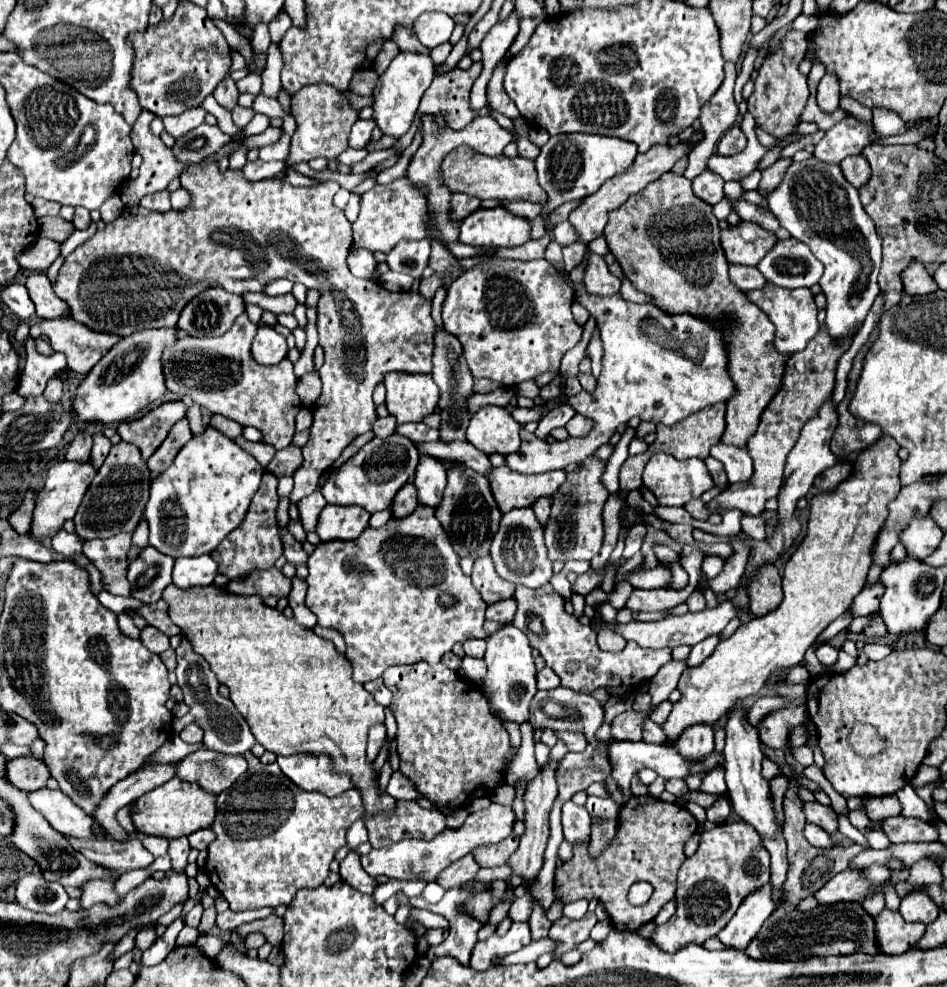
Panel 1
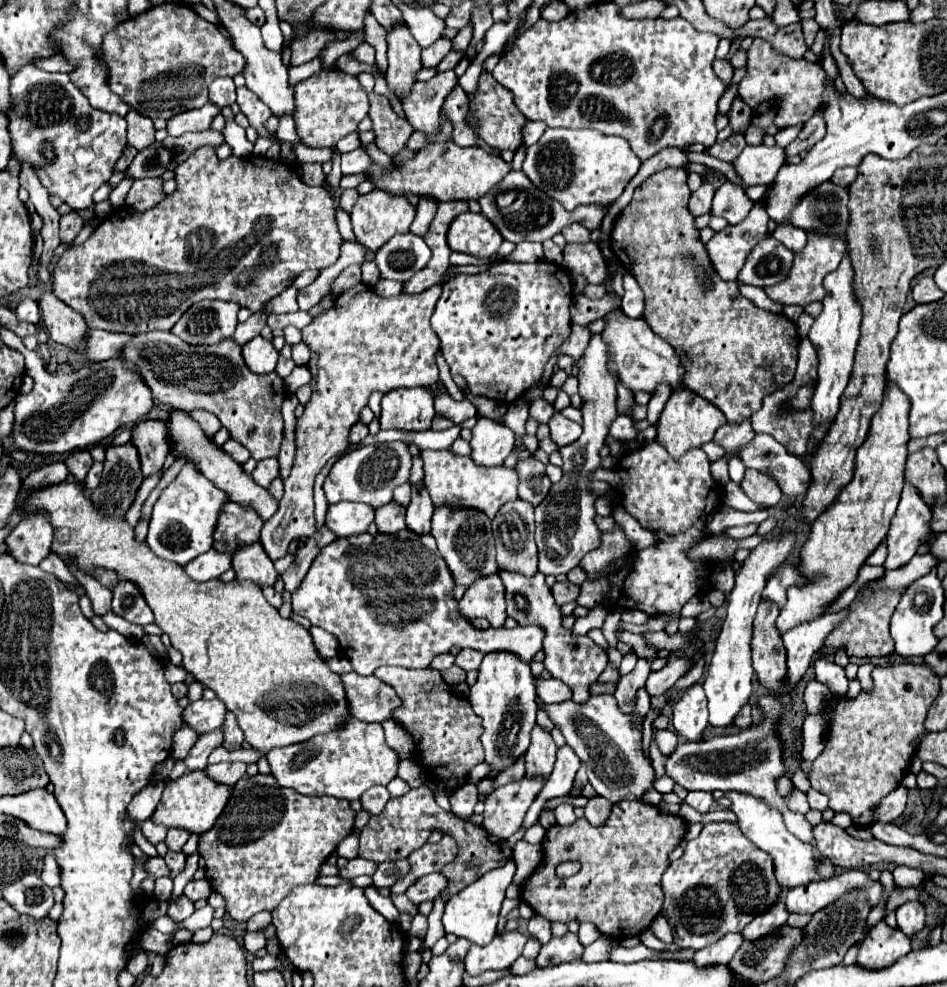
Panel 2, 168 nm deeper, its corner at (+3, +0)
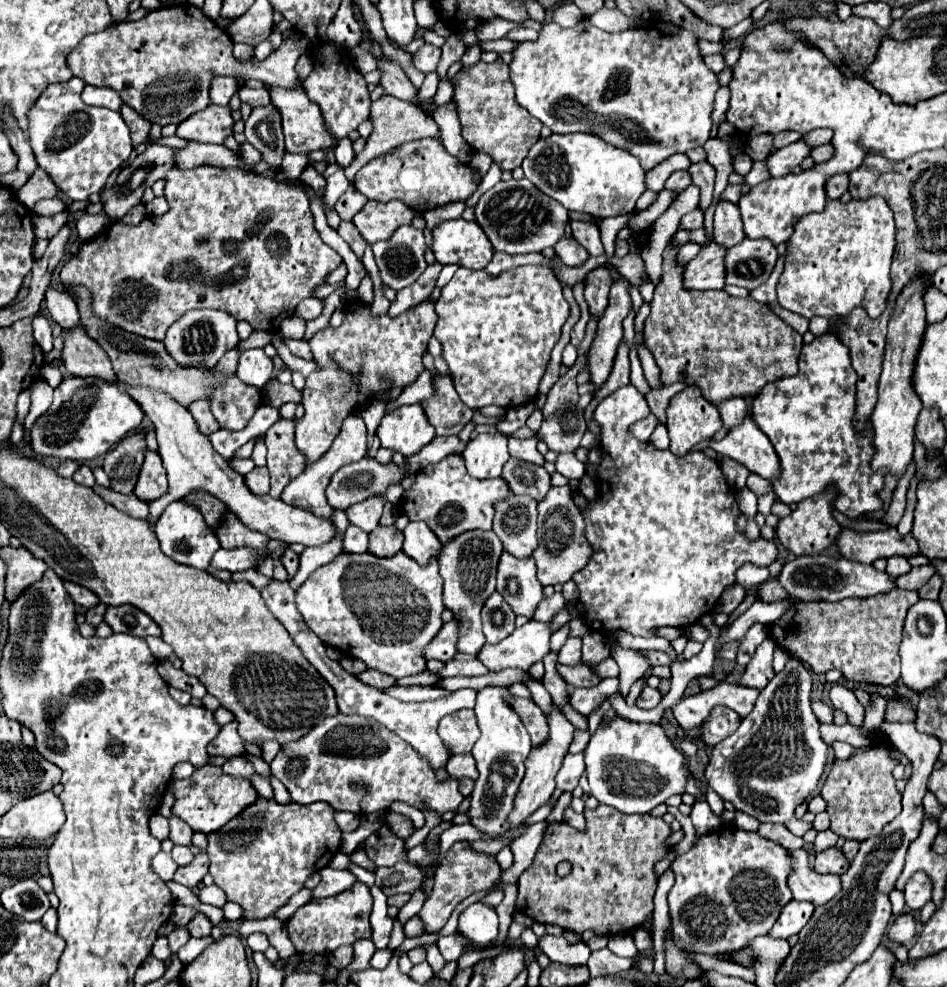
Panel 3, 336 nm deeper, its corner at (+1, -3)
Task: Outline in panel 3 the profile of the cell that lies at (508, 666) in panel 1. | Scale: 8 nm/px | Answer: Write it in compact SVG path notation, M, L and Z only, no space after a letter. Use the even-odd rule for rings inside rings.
M484 686L478 690L476 698L476 718L478 728L482 732L480 740L472 748L472 756L476 758L478 766L478 780L472 790L472 804L470 804L470 822L488 834L502 834L510 830L506 818L512 810L514 794L524 778L524 762L528 758L528 752L532 750L528 732L518 716L518 712L510 704L510 688L508 686Z

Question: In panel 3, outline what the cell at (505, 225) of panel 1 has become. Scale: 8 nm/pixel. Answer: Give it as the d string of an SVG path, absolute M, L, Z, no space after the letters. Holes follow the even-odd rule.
M464 218L448 220L436 226L432 236L432 252L440 264L482 270L492 260L494 248L476 222L466 222Z

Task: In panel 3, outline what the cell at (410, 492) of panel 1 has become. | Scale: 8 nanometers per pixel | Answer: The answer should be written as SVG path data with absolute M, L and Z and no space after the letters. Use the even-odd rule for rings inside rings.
M378 526L370 532L368 552L376 556L394 556L402 548L402 532L396 532L394 526Z

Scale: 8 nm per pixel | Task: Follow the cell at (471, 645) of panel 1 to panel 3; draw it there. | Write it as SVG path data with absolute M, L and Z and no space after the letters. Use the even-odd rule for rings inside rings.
M456 654L452 660L446 662L446 666L438 674L444 678L446 676L480 676L480 674L486 674L486 668L476 656Z

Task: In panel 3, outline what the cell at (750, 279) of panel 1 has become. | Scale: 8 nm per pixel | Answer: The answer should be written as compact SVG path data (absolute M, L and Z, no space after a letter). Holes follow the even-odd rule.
M880 196L868 200L850 200L842 204L840 200L828 200L820 214L804 216L794 226L794 234L788 240L790 260L786 260L784 272L778 280L778 304L804 318L812 316L846 316L856 306L866 308L870 318L878 318L884 310L890 292L890 262L894 252L894 218L892 210Z

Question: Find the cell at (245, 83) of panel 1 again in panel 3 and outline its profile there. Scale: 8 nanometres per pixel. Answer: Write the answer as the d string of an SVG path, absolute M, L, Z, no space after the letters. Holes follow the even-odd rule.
M242 86L242 88L238 90L238 96L240 96L242 102L250 104L252 108L256 108L256 106L264 106L264 104L270 102L270 96L268 96L268 90L266 90L266 88L250 90L250 88L244 88L244 86Z

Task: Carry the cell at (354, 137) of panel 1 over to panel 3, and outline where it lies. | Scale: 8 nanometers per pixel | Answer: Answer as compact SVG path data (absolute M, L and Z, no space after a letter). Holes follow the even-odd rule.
M342 138L342 140L338 142L338 146L336 146L336 162L346 168L346 166L352 162L352 158L354 158L352 140L350 140L350 138Z

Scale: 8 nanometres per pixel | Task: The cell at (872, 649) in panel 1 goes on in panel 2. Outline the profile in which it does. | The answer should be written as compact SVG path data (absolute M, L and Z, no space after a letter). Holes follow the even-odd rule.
M864 663L864 665L860 665L860 669L858 669L858 679L860 679L860 687L862 687L862 691L866 691L866 693L870 693L872 691L872 677L870 677L870 673L872 673L872 665L870 663Z

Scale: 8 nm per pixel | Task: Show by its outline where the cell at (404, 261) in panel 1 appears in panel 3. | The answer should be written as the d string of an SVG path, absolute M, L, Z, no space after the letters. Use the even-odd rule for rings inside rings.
M400 226L390 240L372 246L382 282L394 290L412 284L428 266L424 260L424 234L414 226Z

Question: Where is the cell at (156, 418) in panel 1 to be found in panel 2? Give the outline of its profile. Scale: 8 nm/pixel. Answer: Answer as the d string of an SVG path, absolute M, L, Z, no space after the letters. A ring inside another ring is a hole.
M140 421L134 427L132 445L140 453L142 475L144 477L156 475L162 469L166 455L170 451L166 423L164 421Z

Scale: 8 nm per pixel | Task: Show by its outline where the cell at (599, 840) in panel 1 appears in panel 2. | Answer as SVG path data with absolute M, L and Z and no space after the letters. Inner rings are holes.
M592 797L592 799L588 799L584 813L592 825L602 825L602 823L606 823L610 809L612 809L612 803L604 801L604 797Z

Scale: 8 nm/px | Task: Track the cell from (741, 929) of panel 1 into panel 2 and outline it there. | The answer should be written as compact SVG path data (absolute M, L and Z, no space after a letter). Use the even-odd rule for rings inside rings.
M728 933L722 937L722 941L716 941L714 945L708 945L694 953L692 963L698 965L698 969L710 967L710 965L726 965L730 957L740 949L742 935L740 933Z

